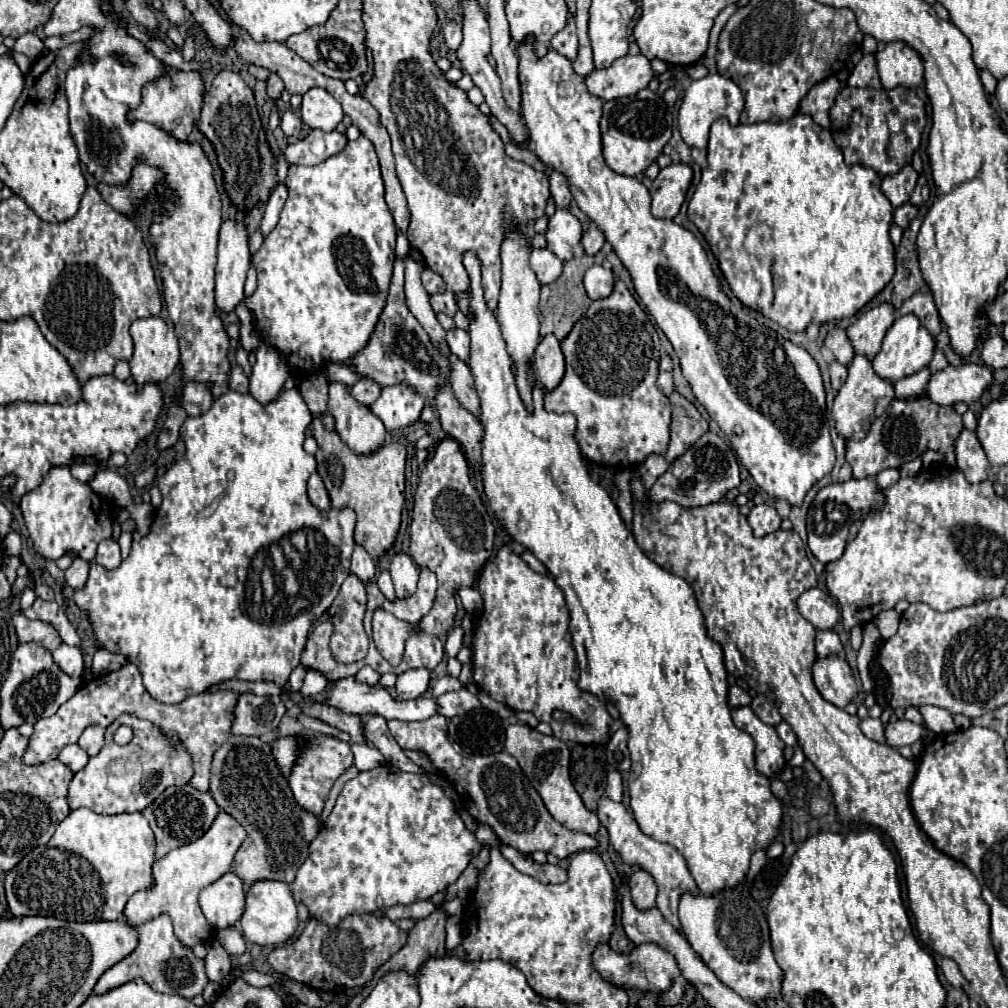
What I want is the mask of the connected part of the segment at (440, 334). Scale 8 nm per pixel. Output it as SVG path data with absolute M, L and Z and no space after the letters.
M411 255L405 257L405 297L407 297L407 307L409 311L417 317L417 321L423 325L423 329L429 333L433 345L443 353L443 355L451 355L449 347L445 345L445 329L441 327L441 323L437 321L431 305L429 305L429 293L423 289L421 285L421 271L423 265L419 261L415 261Z

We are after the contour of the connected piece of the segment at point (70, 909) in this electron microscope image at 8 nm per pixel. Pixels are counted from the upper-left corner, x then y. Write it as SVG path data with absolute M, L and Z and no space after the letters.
M75 809L71 811L59 825L55 835L49 839L47 847L37 847L33 849L29 855L25 855L17 867L13 871L7 873L5 877L5 895L9 901L9 911L15 917L21 915L43 915L43 917L57 917L57 919L65 919L65 921L117 921L123 917L123 907L127 903L127 899L141 891L141 889L151 889L153 887L153 873L151 867L155 863L155 837L153 831L149 827L149 821L141 815L141 813L123 813L123 815L97 815L91 809Z

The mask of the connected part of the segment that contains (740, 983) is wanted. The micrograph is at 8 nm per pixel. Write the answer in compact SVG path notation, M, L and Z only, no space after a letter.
M739 887L725 889L711 897L693 897L685 893L679 903L679 919L689 945L721 983L729 985L745 1001L755 1005L761 1005L767 997L781 997L783 971L771 951L765 913L757 905L757 901L743 897Z

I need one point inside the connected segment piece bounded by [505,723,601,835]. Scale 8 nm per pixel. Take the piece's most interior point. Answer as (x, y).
(544, 759)

